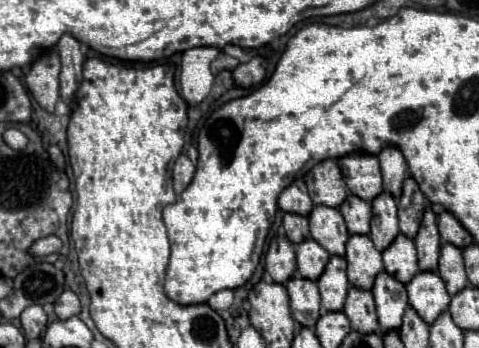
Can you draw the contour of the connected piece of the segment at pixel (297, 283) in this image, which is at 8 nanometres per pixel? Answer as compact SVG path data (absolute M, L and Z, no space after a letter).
M294 276L284 286L290 296L290 310L294 320L300 326L314 328L316 320L320 318L320 292L316 282Z

